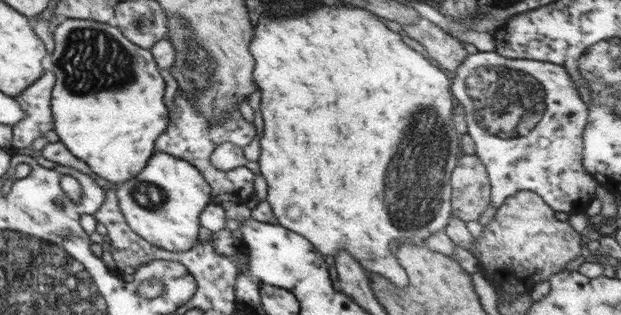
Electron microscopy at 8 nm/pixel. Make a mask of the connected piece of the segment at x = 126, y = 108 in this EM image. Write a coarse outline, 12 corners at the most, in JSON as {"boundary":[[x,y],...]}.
{"boundary":[[114,23],[53,32],[60,142],[133,179],[170,125],[151,53]]}

